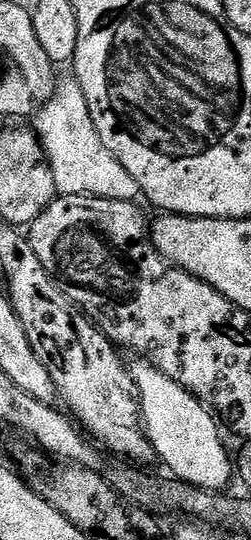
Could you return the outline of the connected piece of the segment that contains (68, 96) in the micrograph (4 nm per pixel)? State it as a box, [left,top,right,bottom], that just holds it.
[33,80,140,201]

